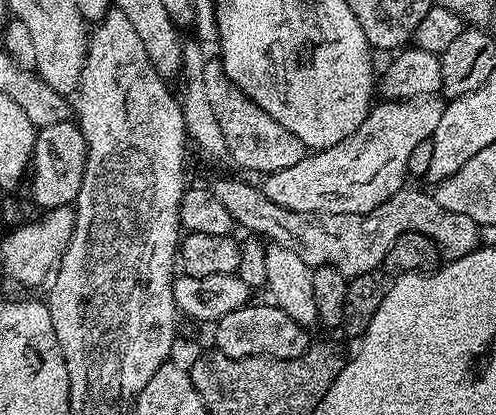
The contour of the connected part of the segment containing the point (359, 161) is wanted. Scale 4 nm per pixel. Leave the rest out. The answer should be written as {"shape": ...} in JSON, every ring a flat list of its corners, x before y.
{"shape":[[434,95,416,97,414,101,385,99,380,103,374,104,369,117,336,147,310,152,295,167,268,174,263,184,265,197,296,213,331,215,367,213,391,199,406,184,408,159,415,147,432,138,435,127,439,127,446,102]]}

